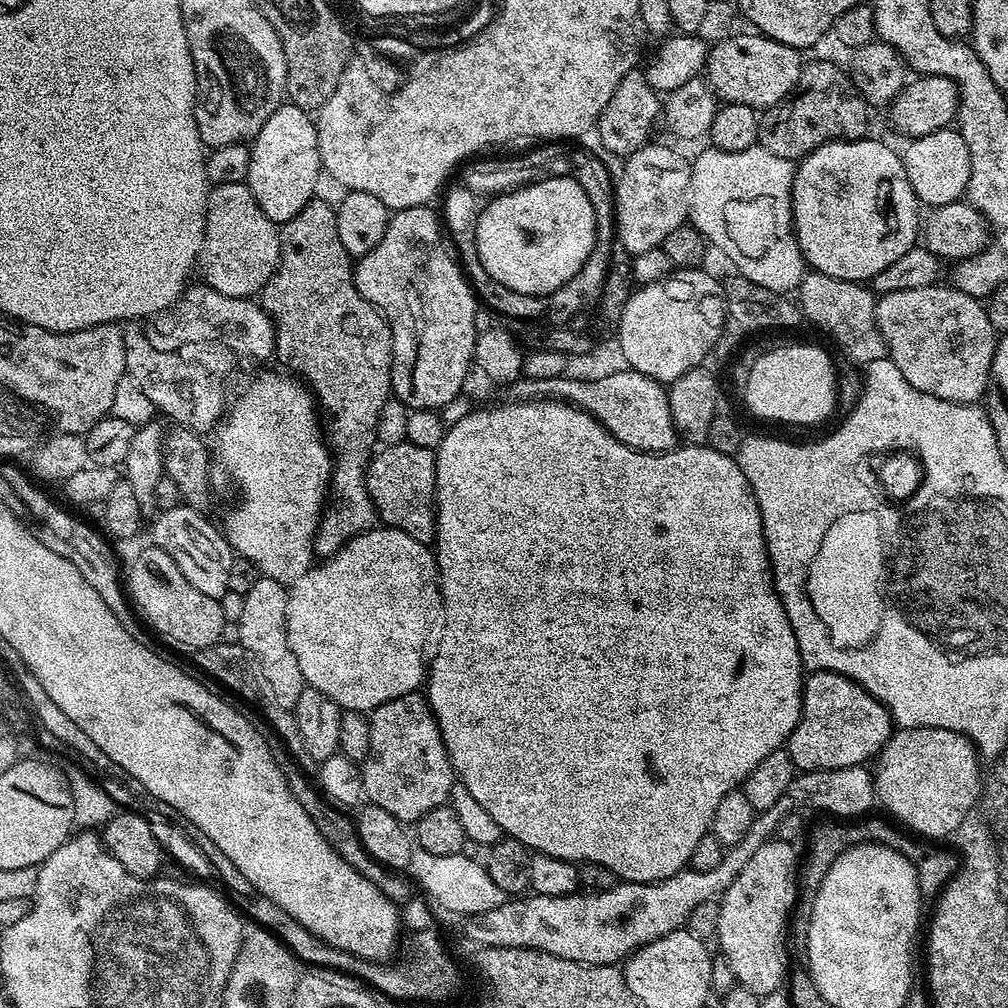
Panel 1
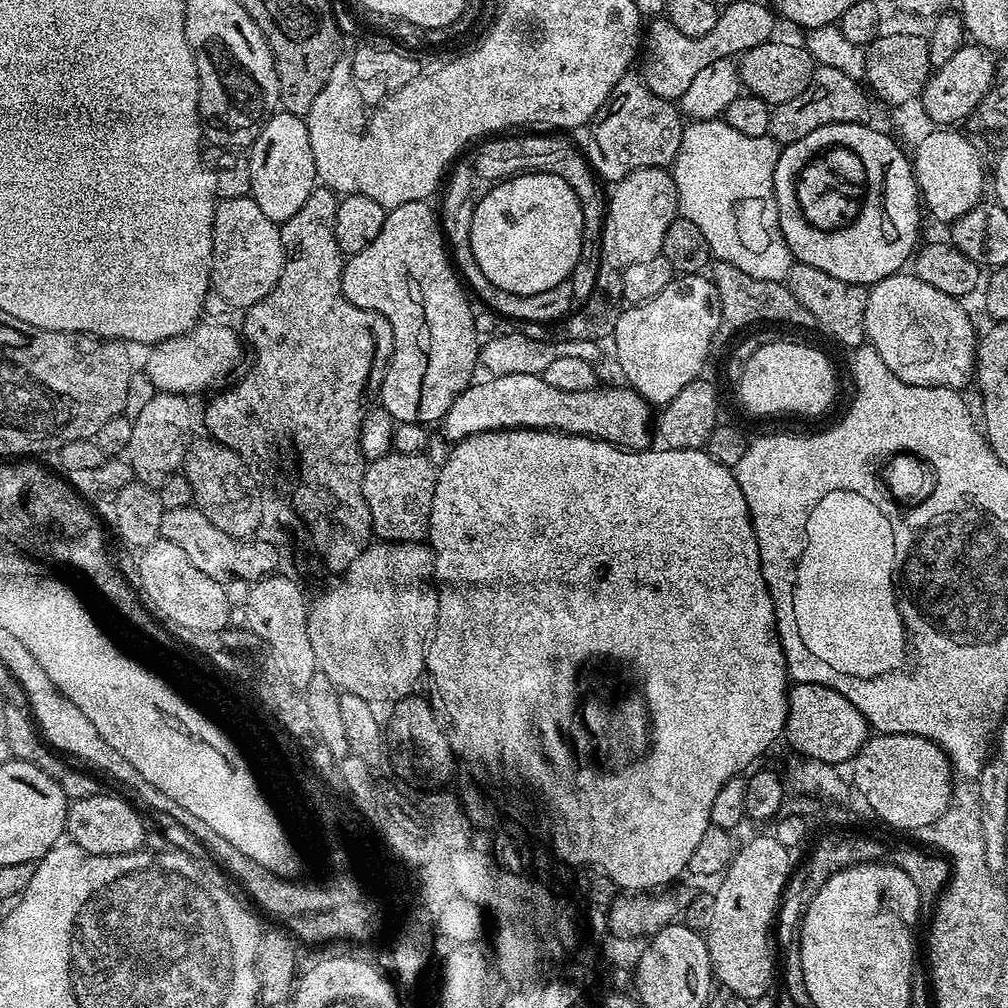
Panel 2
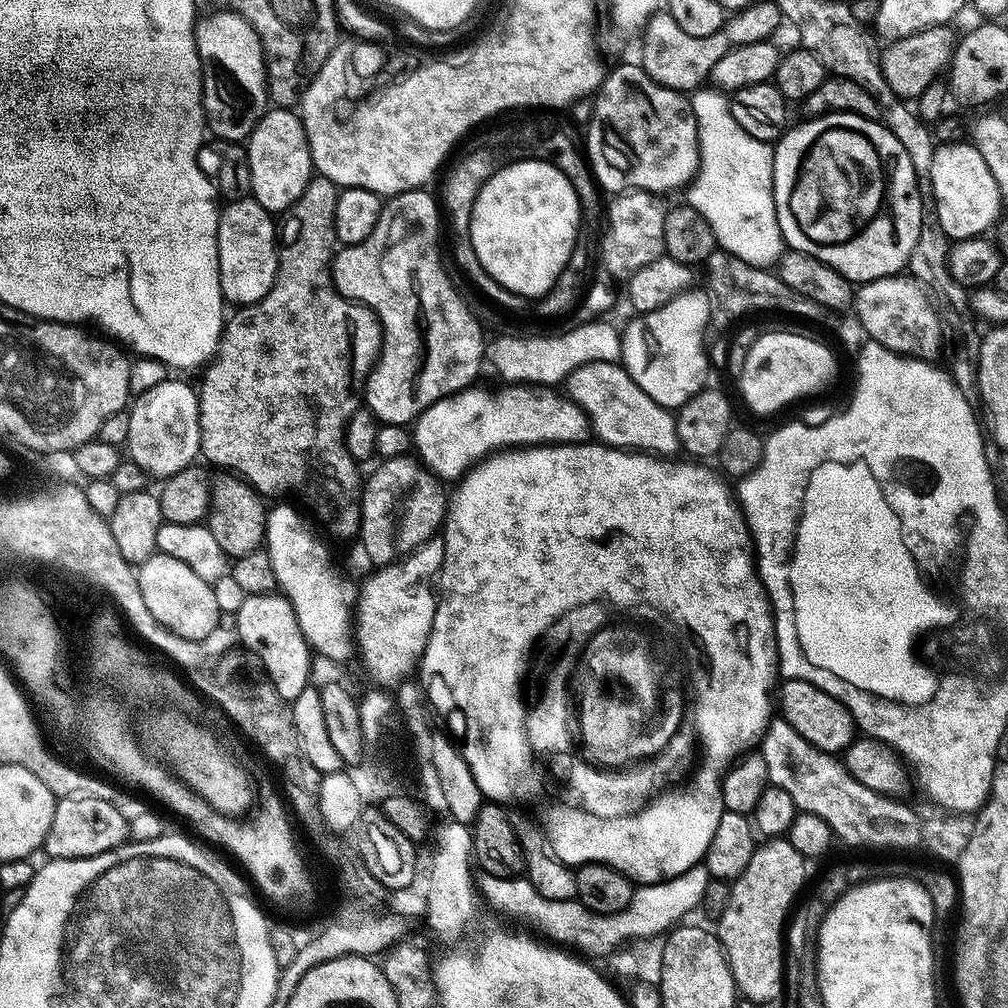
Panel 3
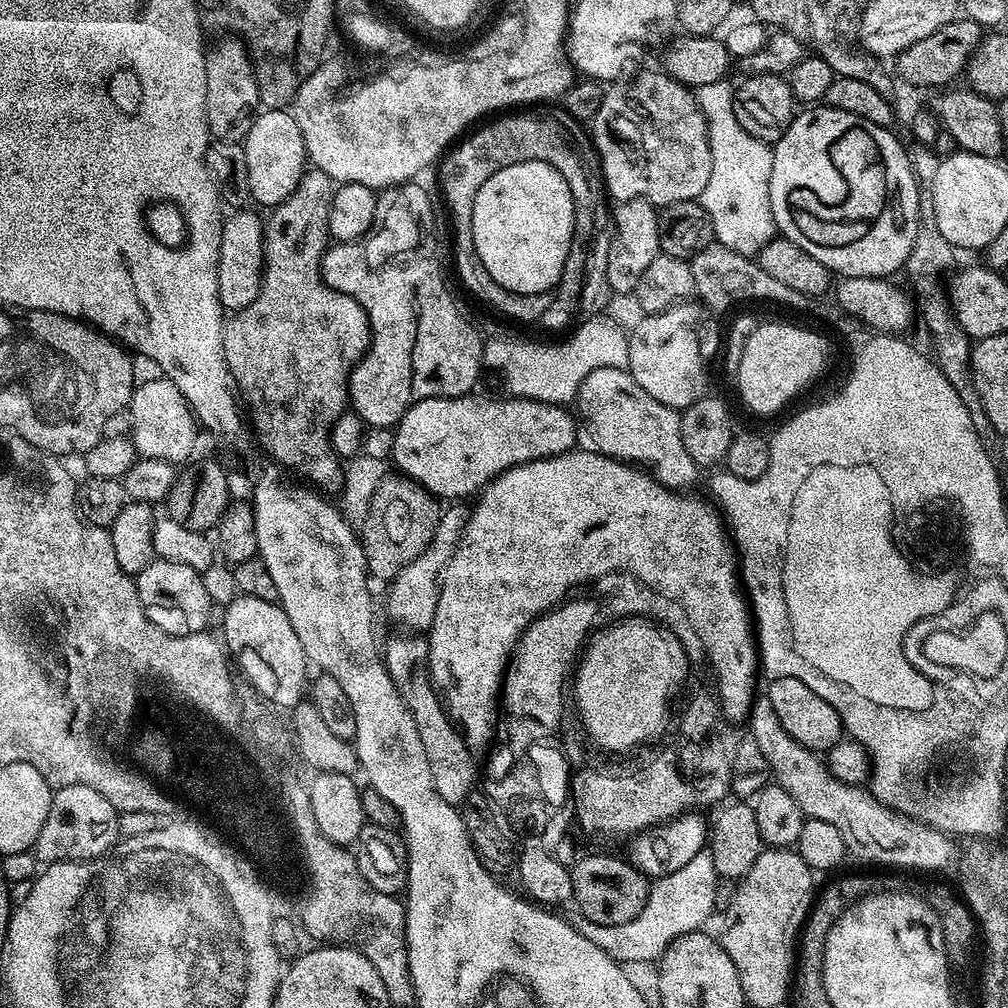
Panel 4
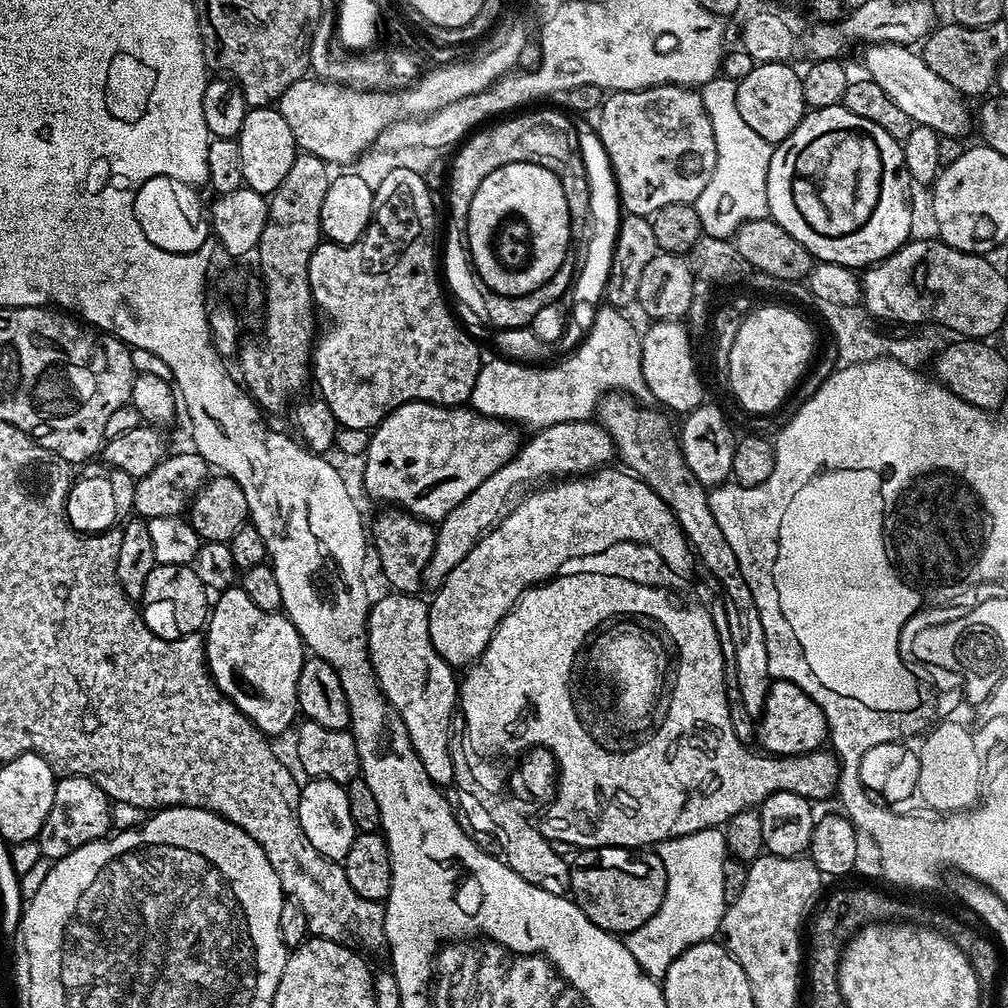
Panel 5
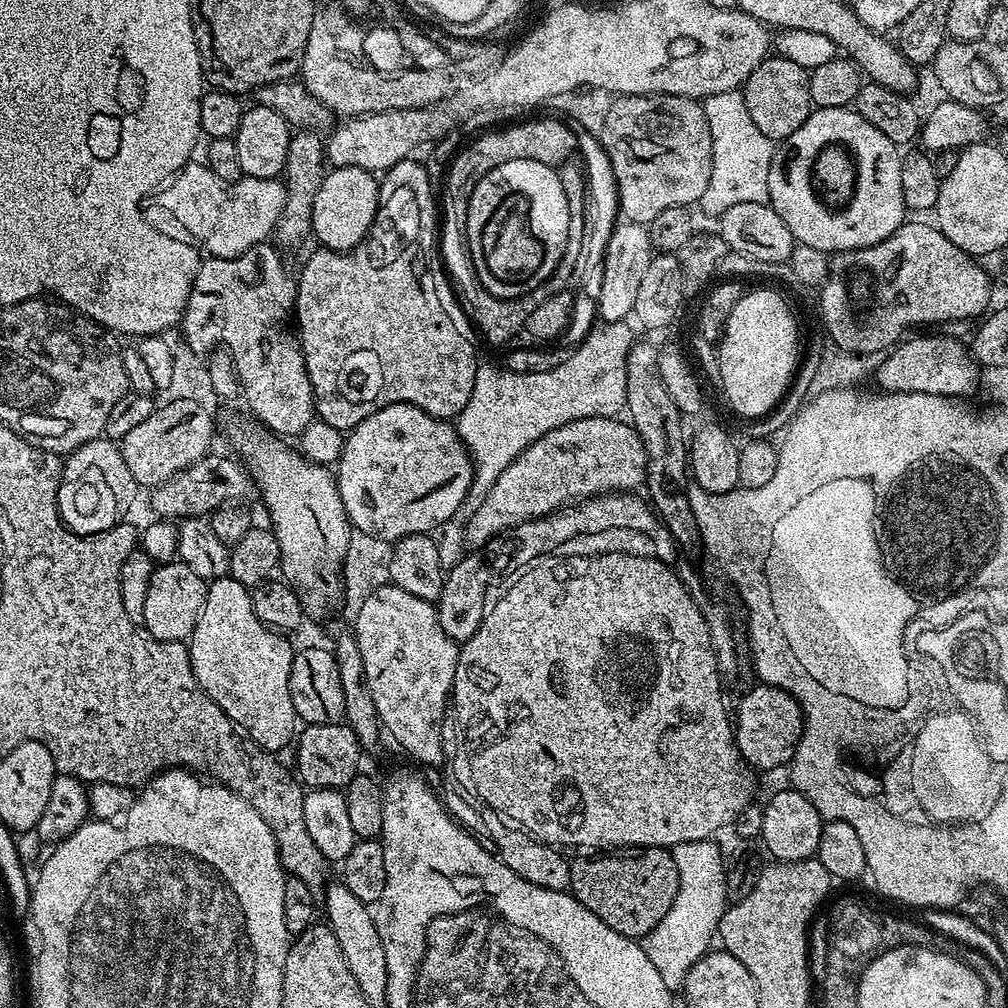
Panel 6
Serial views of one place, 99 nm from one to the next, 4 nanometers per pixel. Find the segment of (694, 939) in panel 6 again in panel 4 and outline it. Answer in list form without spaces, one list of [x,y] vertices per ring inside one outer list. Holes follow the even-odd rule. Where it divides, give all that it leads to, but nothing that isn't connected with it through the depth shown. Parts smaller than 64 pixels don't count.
[[[701,851],[686,862],[674,874],[659,877],[649,887],[646,906],[630,922],[622,922],[622,926],[598,926],[594,922],[581,919],[578,927],[594,946],[606,950],[610,958],[619,960],[621,965],[640,964],[647,965],[647,960],[659,961],[660,956],[682,934],[703,929],[708,915],[713,915],[717,892],[718,877],[714,870],[714,862],[707,851]]]

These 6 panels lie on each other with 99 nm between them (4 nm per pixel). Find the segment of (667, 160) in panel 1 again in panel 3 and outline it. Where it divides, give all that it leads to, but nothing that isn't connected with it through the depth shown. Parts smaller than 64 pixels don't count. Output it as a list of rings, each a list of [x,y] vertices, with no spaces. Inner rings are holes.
[[[629,190],[613,195],[606,204],[608,233],[604,236],[604,249],[600,256],[602,266],[613,278],[632,276],[642,266],[654,262],[654,258],[665,255],[664,213],[666,204],[655,192]]]

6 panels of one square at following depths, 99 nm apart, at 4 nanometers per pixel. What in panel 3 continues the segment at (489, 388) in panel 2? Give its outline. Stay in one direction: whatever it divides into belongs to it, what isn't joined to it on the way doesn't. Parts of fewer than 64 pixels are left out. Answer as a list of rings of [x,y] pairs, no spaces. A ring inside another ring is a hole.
[[[515,382],[493,392],[476,387],[469,386],[434,402],[414,421],[415,455],[441,481],[459,481],[472,465],[497,450],[541,444],[582,444],[593,435],[592,421],[584,410],[555,387]]]

